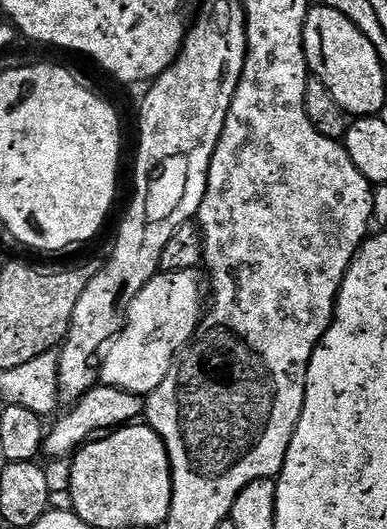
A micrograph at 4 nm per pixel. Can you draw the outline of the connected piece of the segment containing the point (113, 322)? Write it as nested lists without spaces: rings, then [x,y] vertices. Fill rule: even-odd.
[[[189,30],[176,62],[147,88],[149,91],[140,103],[140,120],[136,123],[136,135],[140,138],[136,143],[136,184],[132,187],[132,200],[128,203],[128,212],[125,213],[124,220],[120,223],[120,232],[116,235],[116,248],[113,249],[112,256],[105,261],[104,267],[102,263],[96,276],[88,280],[78,305],[74,305],[72,324],[58,351],[58,381],[60,394],[65,400],[81,399],[87,391],[92,390],[94,360],[98,352],[120,330],[132,298],[161,270],[162,256],[169,244],[177,238],[176,230],[187,219],[197,218],[208,188],[208,166],[212,163],[212,154],[216,152],[226,113],[236,92],[237,76],[228,75],[228,70],[232,67],[231,46],[233,47],[233,44],[227,32],[223,30],[216,30],[207,36],[195,36],[194,32]]]

